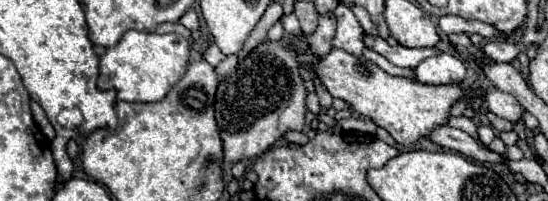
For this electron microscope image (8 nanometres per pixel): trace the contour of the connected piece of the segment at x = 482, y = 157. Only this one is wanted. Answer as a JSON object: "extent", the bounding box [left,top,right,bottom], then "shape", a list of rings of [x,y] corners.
{"extent":[430,125,504,163],"shape":[[[442,125],[442,129],[434,129],[434,133],[430,135],[430,139],[434,143],[438,143],[440,147],[444,149],[452,149],[456,153],[462,153],[474,161],[482,161],[482,163],[504,163],[504,157],[494,153],[492,149],[488,147],[482,147],[474,137],[470,137],[468,133],[460,131],[460,129],[454,129],[454,127],[448,127],[448,125]]]}

